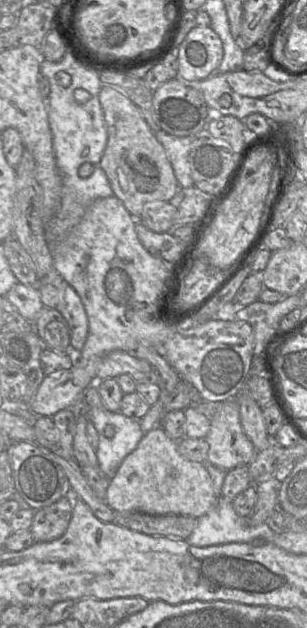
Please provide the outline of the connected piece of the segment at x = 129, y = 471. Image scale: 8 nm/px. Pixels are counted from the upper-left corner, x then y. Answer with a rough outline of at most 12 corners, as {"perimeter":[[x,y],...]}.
{"perimeter":[[158,425],[109,483],[113,511],[198,519],[217,504],[204,463]]}

